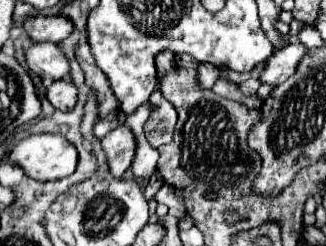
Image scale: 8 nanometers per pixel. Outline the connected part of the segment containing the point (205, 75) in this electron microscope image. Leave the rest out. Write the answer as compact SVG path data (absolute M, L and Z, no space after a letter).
M199 64L197 66L197 78L199 78L199 84L203 88L213 88L215 80L219 78L219 68L213 66L213 64Z

